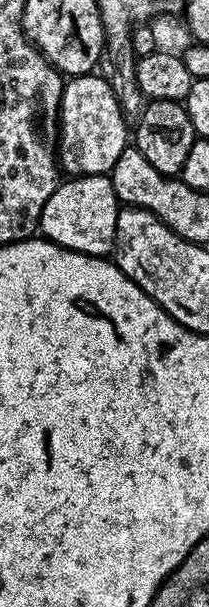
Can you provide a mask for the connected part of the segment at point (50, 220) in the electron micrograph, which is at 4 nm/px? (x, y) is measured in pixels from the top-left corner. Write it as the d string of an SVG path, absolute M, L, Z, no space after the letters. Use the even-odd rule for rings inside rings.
M112 176L73 177L65 180L58 184L51 199L47 199L43 207L40 232L48 240L62 245L65 249L89 253L92 257L108 254L108 249L110 252L115 245L119 208L119 202L113 190Z

